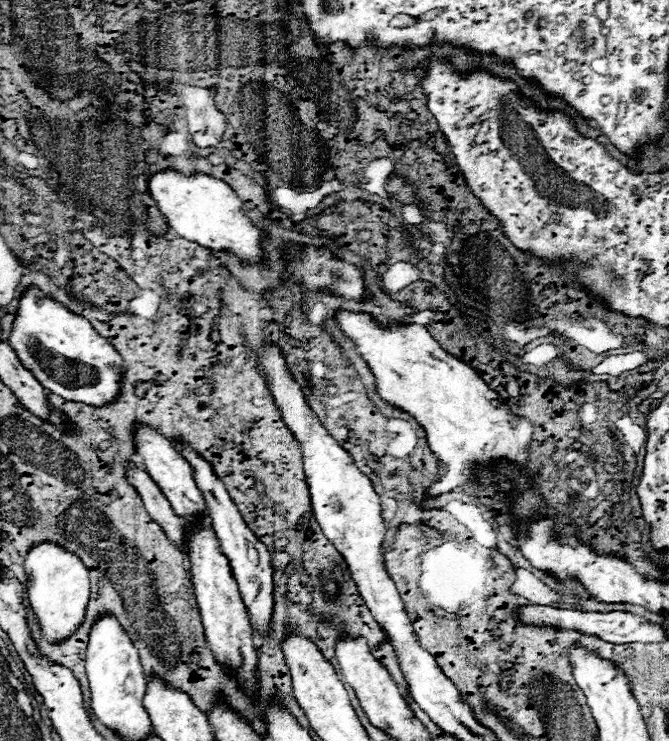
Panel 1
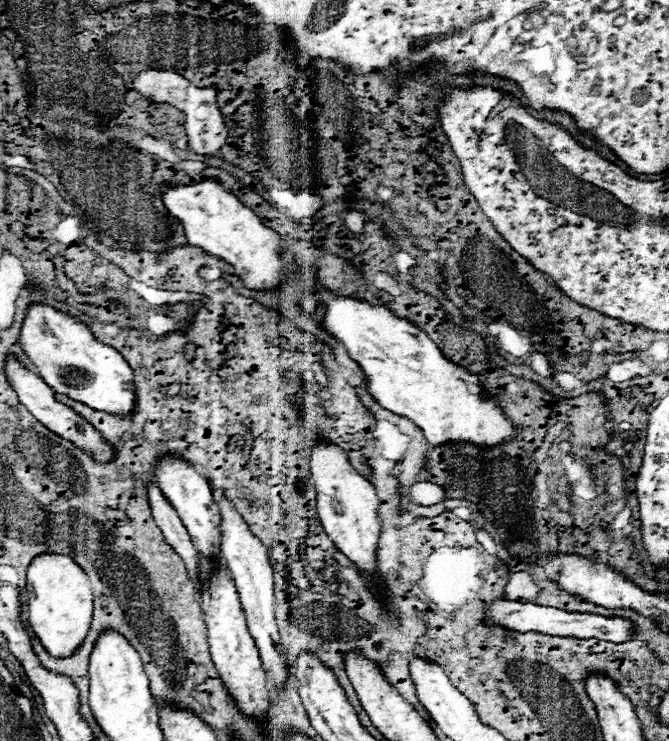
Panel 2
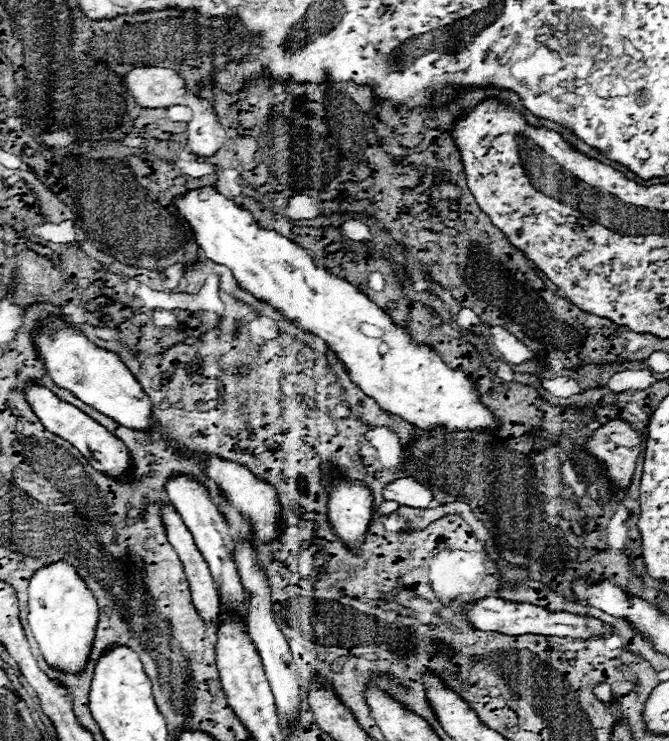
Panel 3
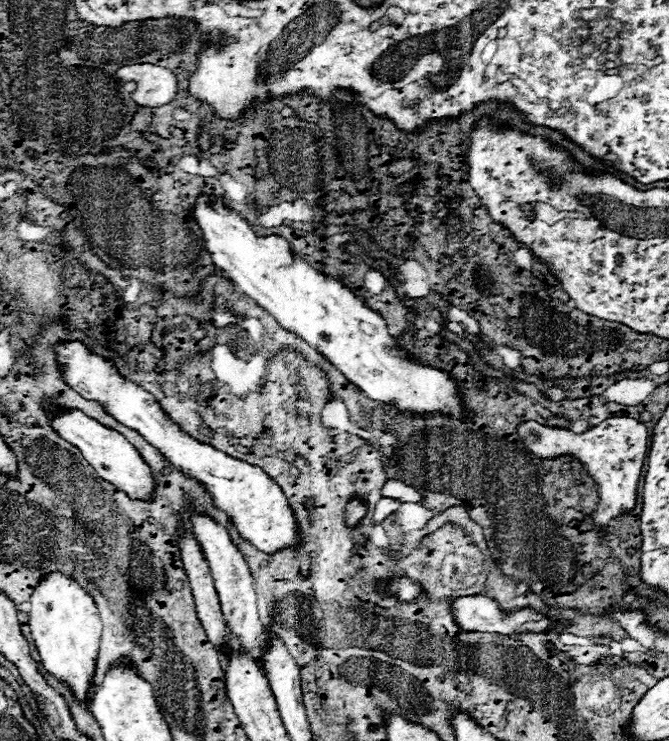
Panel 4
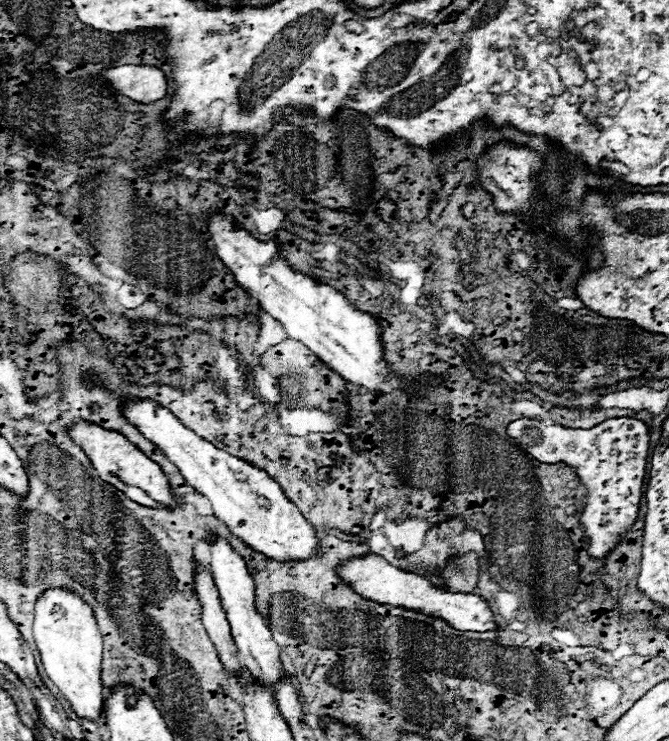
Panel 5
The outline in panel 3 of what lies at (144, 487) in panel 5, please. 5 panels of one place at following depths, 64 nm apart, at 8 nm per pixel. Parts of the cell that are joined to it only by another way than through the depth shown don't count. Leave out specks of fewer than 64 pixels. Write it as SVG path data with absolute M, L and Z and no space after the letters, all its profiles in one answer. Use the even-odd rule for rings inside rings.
M36 382L28 384L24 388L24 398L30 404L32 412L40 418L44 428L48 428L52 434L68 440L74 448L78 448L90 460L90 464L96 470L116 476L116 474L120 474L120 472L124 472L128 468L130 456L128 456L128 450L124 448L124 444L120 440L116 440L116 436L112 436L104 426L100 426L98 422L88 418L84 412L80 412L76 406L58 400L52 390L48 390L48 388L44 388L44 386L36 384Z

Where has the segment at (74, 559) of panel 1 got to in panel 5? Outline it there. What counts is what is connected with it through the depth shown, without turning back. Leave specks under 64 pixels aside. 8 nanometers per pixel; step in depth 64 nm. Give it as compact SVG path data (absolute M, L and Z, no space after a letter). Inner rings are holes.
M66 588L44 590L34 604L34 644L50 680L60 688L62 696L72 704L78 716L98 722L102 708L102 634L88 602Z

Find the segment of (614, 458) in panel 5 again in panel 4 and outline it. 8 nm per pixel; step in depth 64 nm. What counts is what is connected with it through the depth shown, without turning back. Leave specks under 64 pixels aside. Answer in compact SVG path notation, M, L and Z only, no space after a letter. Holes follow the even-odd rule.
M616 416L586 430L584 434L574 434L562 428L548 428L538 422L524 422L518 426L518 436L538 458L572 454L580 462L584 462L586 470L596 480L598 490L600 490L600 504L598 504L598 510L592 514L594 524L604 526L612 518L634 508L636 486L638 486L640 470L648 452L648 430L642 422L628 416Z

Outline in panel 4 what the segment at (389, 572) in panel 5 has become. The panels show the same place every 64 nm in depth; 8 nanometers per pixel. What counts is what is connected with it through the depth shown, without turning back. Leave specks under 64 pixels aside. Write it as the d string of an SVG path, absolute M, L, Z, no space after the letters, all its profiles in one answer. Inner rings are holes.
M400 578L400 580L392 580L390 582L390 592L400 598L400 600L412 600L414 596L418 596L420 592L420 584L412 584L408 578ZM462 596L452 602L452 614L456 622L470 632L498 632L498 634L520 634L520 632L548 632L552 620L532 608L502 610L496 600L488 596Z

